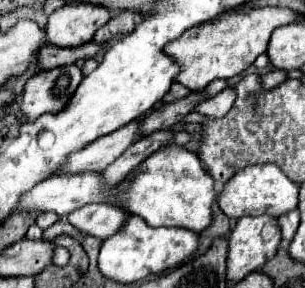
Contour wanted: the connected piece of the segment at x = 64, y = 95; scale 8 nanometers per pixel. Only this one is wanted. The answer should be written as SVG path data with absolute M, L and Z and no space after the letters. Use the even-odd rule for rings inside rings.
M76 65L36 73L24 87L20 101L20 119L28 123L36 121L44 113L60 113L72 99L80 81L82 73Z

